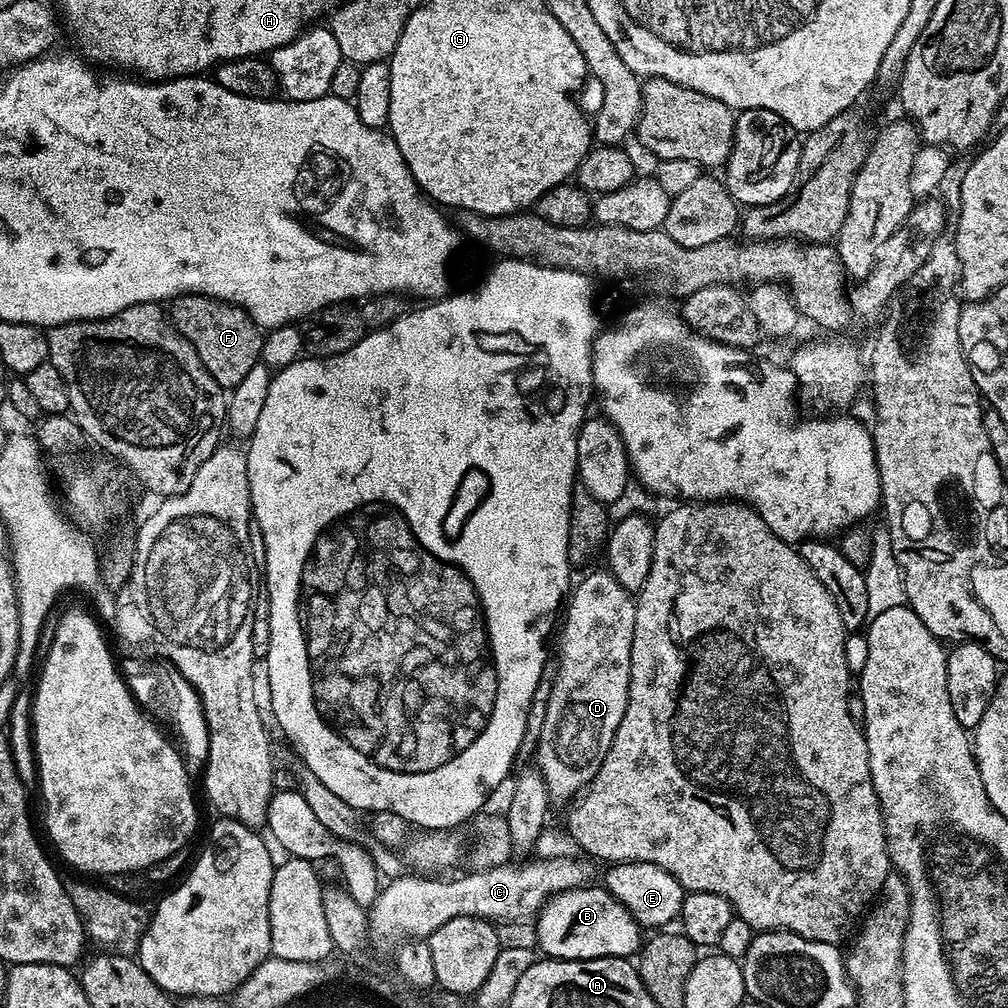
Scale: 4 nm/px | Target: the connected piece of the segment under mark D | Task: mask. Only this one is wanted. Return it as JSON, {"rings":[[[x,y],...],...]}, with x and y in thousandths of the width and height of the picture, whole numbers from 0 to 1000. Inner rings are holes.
{"rings":[[[584,566],[575,580],[568,582],[562,606],[558,611],[556,627],[556,660],[544,687],[544,699],[540,702],[540,719],[536,722],[536,735],[532,738],[531,761],[542,776],[542,784],[549,795],[574,791],[583,777],[593,768],[601,744],[613,728],[613,716],[621,708],[625,685],[625,645],[629,637],[629,609],[631,597],[628,588],[622,587],[606,567]]]}

